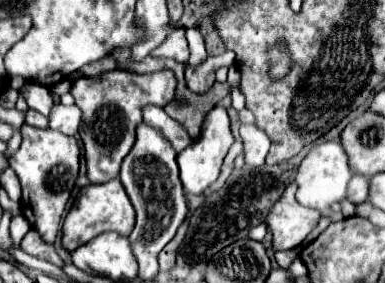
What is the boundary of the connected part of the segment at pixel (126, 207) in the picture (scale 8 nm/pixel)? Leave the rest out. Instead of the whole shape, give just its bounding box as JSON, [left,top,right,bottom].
[63,179,135,251]

